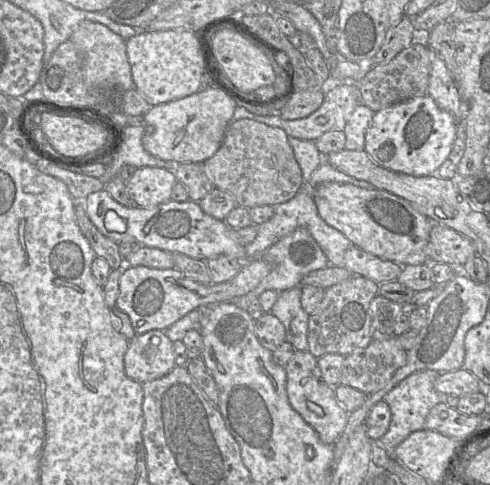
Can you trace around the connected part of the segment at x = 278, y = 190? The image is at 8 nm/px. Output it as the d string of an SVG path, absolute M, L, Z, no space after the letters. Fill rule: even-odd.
M247 118L231 121L220 148L203 165L213 186L231 194L237 206L247 209L284 203L303 184L286 132Z

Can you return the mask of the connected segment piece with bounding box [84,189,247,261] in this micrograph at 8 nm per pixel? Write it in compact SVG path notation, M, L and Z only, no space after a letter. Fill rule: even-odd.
M102 189L89 194L84 200L87 216L107 238L119 244L126 237L133 237L141 246L158 248L169 253L181 253L194 259L207 261L221 255L246 260L245 245L232 237L232 228L203 212L196 201L169 200L153 208L125 207Z

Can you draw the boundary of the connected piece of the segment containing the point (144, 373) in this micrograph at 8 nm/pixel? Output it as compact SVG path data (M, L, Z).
M150 330L130 340L124 355L125 374L144 384L167 375L175 367L173 342L164 330Z

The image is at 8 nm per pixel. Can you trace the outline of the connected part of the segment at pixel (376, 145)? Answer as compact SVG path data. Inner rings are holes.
M429 94L396 103L374 113L365 133L364 150L377 165L412 176L436 174L448 158L457 130L455 117L440 109Z

